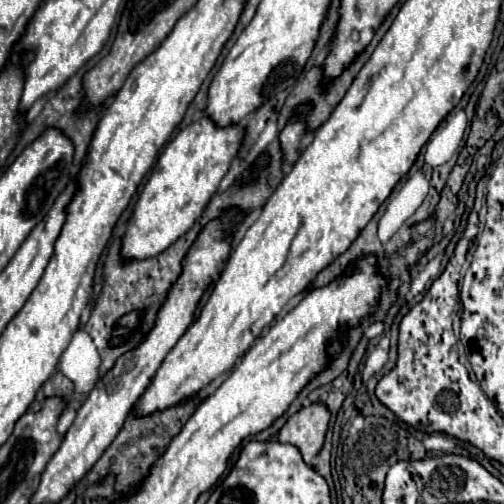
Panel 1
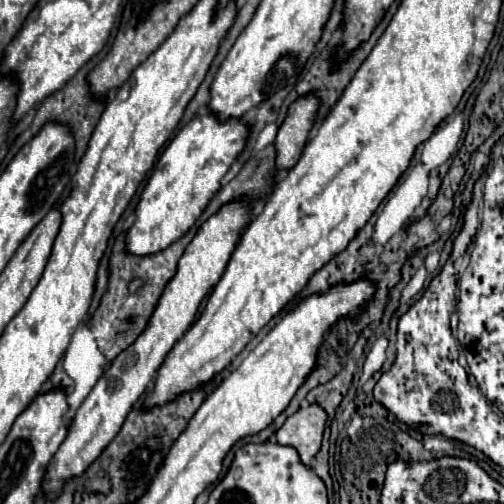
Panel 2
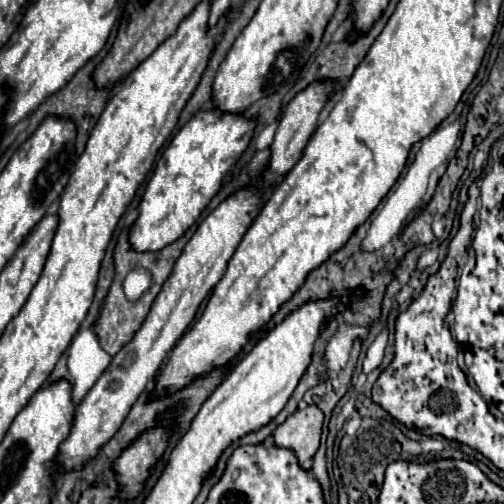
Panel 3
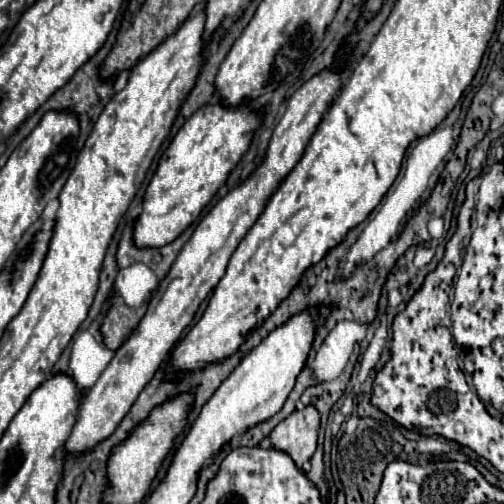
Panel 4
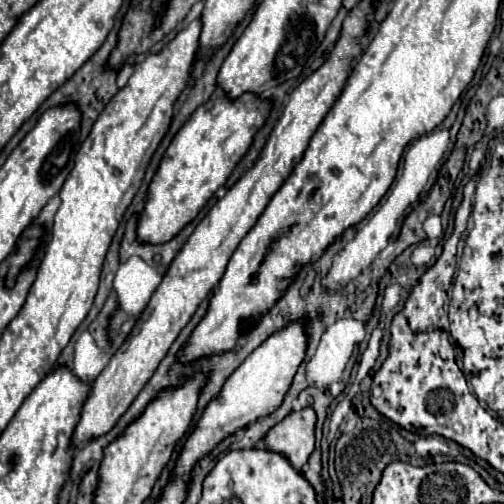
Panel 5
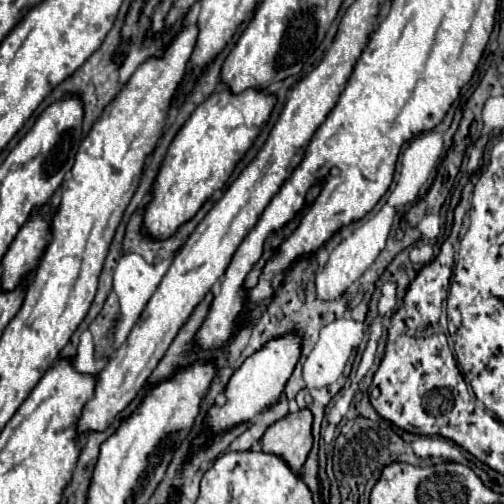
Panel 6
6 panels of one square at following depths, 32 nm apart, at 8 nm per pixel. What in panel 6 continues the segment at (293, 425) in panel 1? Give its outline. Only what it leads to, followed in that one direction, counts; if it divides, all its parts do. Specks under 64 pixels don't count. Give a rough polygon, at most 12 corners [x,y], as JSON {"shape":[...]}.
{"shape":[[312,412],[284,416],[262,436],[262,450],[300,474],[312,450]]}

